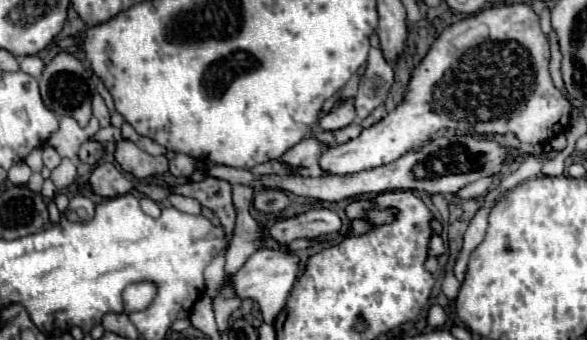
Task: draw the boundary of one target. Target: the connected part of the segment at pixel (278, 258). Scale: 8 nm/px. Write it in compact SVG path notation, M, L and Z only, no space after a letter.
M257 250L241 270L237 270L235 274L225 274L225 284L231 284L241 300L251 298L259 302L261 310L265 312L265 322L273 324L275 316L285 306L285 298L293 288L297 272L299 272L299 258L295 254L289 254L287 250Z

